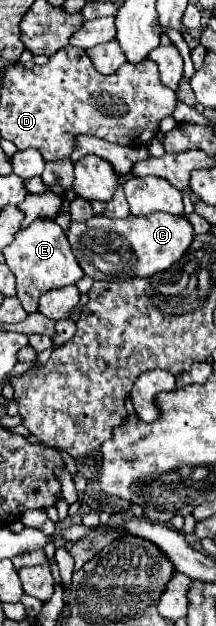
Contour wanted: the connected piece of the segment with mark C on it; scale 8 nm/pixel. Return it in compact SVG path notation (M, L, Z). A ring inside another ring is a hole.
M151 213L145 217L111 219L105 215L93 215L85 223L71 223L65 231L71 251L83 269L95 281L123 281L133 277L149 277L167 271L193 241L193 227L183 217L169 213Z

